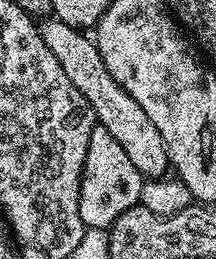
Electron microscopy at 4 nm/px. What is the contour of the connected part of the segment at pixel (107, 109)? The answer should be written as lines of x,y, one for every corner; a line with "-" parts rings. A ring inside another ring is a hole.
55,17
45,18
43,22
39,24
39,29
42,41
46,41
46,49
50,49
50,53
54,53
54,57
58,57
58,65
62,65
66,77
70,77
70,82
74,84
74,89
78,89
78,93
82,93
82,97
86,97
86,101
92,106
92,112
96,115
97,124
104,127
106,133
110,133
110,137
114,137
114,141
118,141
118,145
122,145
122,150
130,157
134,169
138,169
138,173
144,176
145,180
159,180
165,174
163,173
164,163
166,167
166,148
162,137
158,133
158,129
154,129
154,121
150,121
150,117
146,117
142,105
138,105
126,93
121,83
114,81
114,77
110,77
110,71
106,69
106,63
102,61
102,55
96,48
95,38
88,36
87,39
84,36
87,34
81,28
66,25

